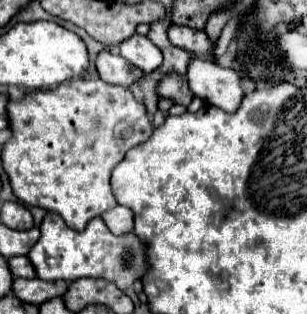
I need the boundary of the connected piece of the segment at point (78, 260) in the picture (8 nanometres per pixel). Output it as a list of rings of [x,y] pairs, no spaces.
[[[46,213],[40,225],[40,239],[30,249],[28,259],[40,279],[74,281],[82,277],[102,277],[116,283],[122,291],[140,279],[146,269],[144,243],[134,233],[116,237],[100,217],[94,217],[84,231],[74,231],[62,221],[62,217],[58,217],[58,213]]]

